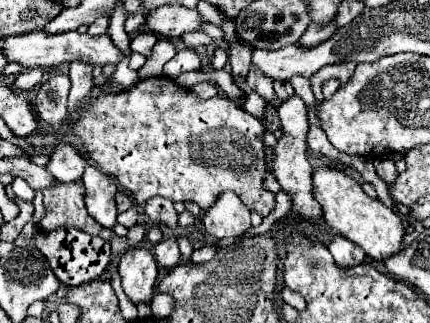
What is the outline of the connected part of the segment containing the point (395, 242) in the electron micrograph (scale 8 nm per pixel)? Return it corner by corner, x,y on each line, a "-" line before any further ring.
317,166
313,168
311,176
313,176
313,198
321,204
325,222
333,228
333,232
339,232
343,238
355,242
365,250
367,256
379,262
401,250
401,238
405,236
401,214
397,214
393,208
387,208
379,200
369,198
363,192
361,184
341,170

